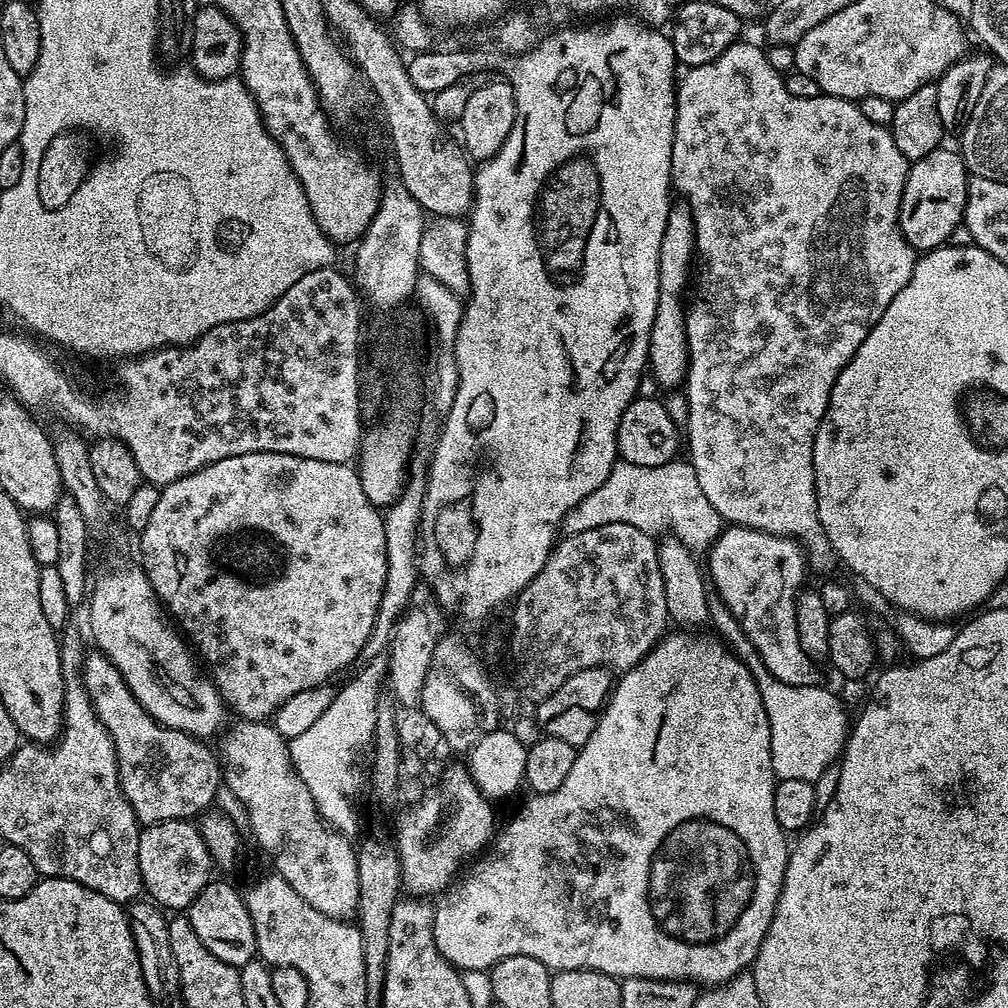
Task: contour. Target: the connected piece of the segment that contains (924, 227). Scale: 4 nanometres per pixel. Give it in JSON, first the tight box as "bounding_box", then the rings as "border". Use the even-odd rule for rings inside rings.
{"bounding_box":[900,146,970,253],"border":[[[947,146],[935,148],[926,158],[911,161],[908,177],[902,190],[902,202],[900,203],[900,229],[909,246],[916,249],[917,253],[931,252],[932,249],[941,247],[944,240],[957,227],[961,227],[964,219],[964,207],[966,206],[966,190],[970,173],[964,165],[963,155],[959,151],[951,152]]]}

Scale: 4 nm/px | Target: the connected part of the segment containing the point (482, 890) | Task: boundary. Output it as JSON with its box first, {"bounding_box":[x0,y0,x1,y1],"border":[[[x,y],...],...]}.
{"bounding_box":[434,630,790,986],"border":[[[676,630],[673,636],[668,634],[659,639],[655,646],[645,654],[643,660],[625,671],[615,681],[608,703],[604,705],[600,718],[596,722],[594,734],[590,734],[588,741],[578,749],[574,758],[574,766],[570,766],[570,774],[566,774],[566,782],[562,782],[562,786],[558,786],[558,790],[554,790],[550,794],[536,794],[531,797],[533,800],[526,801],[517,810],[516,817],[505,828],[503,825],[502,830],[497,831],[490,851],[483,858],[480,858],[485,858],[485,860],[477,859],[475,861],[477,864],[468,873],[465,871],[443,893],[442,899],[444,901],[438,904],[434,914],[434,942],[438,946],[442,958],[446,958],[446,962],[450,962],[455,968],[464,972],[469,972],[470,970],[490,970],[499,960],[505,960],[511,956],[525,956],[526,958],[538,958],[538,962],[545,964],[549,970],[565,972],[575,968],[589,968],[590,970],[598,970],[607,976],[617,977],[621,981],[630,978],[650,978],[651,980],[683,980],[697,986],[719,986],[725,984],[732,977],[741,975],[756,959],[758,950],[762,946],[762,938],[776,913],[776,903],[782,890],[784,871],[788,865],[790,851],[789,837],[778,826],[778,818],[774,818],[774,790],[778,783],[778,777],[772,765],[772,755],[770,754],[770,718],[766,714],[766,706],[762,702],[756,680],[752,677],[752,672],[743,659],[735,656],[722,641],[715,640],[712,636],[691,636],[688,632],[691,631]]]}

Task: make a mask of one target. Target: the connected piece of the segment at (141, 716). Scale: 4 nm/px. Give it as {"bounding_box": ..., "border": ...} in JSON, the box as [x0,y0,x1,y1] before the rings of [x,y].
{"bounding_box":[82,650,222,825],"border":[[[92,650],[84,657],[82,669],[82,683],[92,705],[96,717],[106,726],[110,738],[114,742],[118,774],[120,775],[120,789],[124,797],[130,802],[136,819],[141,825],[157,824],[167,820],[187,820],[207,813],[213,807],[218,793],[222,788],[222,765],[217,753],[207,748],[203,739],[190,735],[189,732],[179,732],[173,728],[159,724],[152,715],[134,698],[134,694],[126,686],[122,674],[106,659],[99,650]]]}

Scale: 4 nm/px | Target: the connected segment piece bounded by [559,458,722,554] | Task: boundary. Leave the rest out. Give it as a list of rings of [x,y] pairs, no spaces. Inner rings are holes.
[[[673,458],[668,464],[653,468],[617,459],[606,480],[564,516],[559,531],[567,537],[598,526],[625,523],[649,534],[669,532],[693,554],[707,553],[722,531],[722,521],[718,510],[710,506],[710,498],[706,498],[692,463],[680,459]]]

